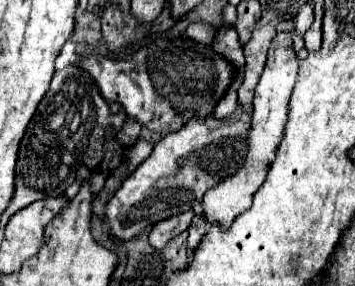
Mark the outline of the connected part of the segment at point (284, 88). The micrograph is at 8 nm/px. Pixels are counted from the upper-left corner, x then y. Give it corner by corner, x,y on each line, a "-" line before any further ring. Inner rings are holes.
277,33
269,55
267,55
267,65
261,75
261,81
255,89
255,99
253,99
253,117
251,117
251,129
247,135
247,157
245,163
239,167
239,173
233,173
223,181
223,185
215,185
215,189
207,191
207,197
203,197
203,211
201,215
207,219
207,223
217,225
219,229
227,229
237,215
247,211
251,207
255,191
263,185
267,169
271,161
275,159
275,151
279,147
279,141
283,139
283,129
287,123
287,103
295,85
297,77
297,67
299,59
293,49
293,41
289,33

